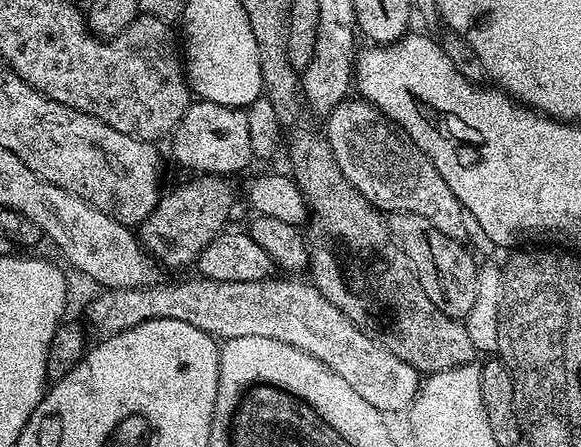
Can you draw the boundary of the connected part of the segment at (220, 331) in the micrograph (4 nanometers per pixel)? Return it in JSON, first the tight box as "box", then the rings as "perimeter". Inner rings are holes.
{"box":[87,277,421,413],"perimeter":[[[202,277],[187,279],[176,287],[113,287],[100,290],[99,296],[87,307],[87,315],[91,323],[100,332],[100,336],[116,335],[125,329],[133,329],[145,321],[154,319],[172,319],[185,321],[194,330],[205,332],[208,337],[219,341],[236,339],[237,337],[269,337],[278,343],[291,343],[297,349],[309,353],[317,361],[321,361],[333,373],[340,375],[369,405],[376,407],[377,411],[390,413],[390,411],[406,412],[414,403],[421,390],[421,375],[414,367],[410,367],[401,357],[387,350],[376,341],[364,328],[358,327],[345,313],[341,313],[336,305],[330,304],[321,295],[311,281],[298,283],[298,278],[281,277],[275,279],[268,277],[257,281],[213,281]]]}

